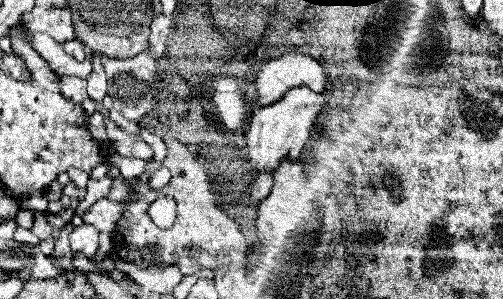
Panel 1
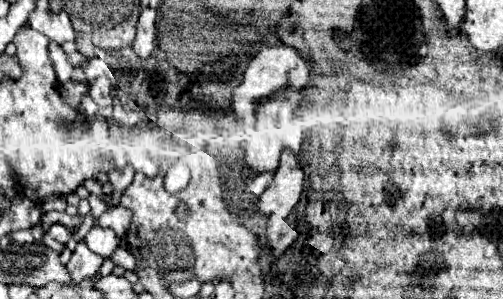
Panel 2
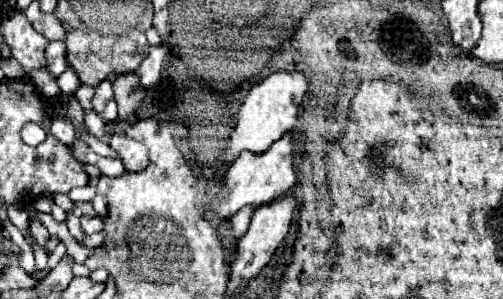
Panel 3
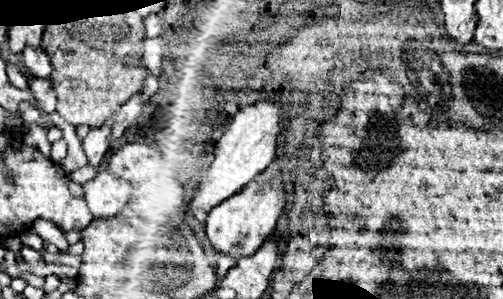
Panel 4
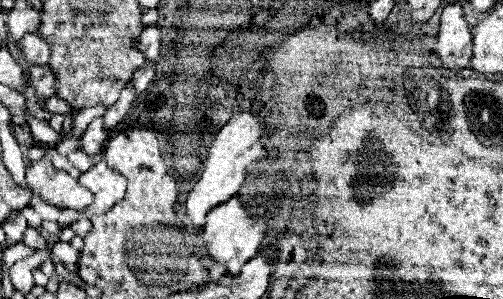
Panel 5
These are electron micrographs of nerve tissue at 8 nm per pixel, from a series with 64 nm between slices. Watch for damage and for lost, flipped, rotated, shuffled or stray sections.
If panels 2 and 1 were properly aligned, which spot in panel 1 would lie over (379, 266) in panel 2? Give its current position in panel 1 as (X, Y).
(383, 267)

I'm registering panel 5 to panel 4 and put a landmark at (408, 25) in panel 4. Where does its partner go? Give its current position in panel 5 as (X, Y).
(405, 45)

